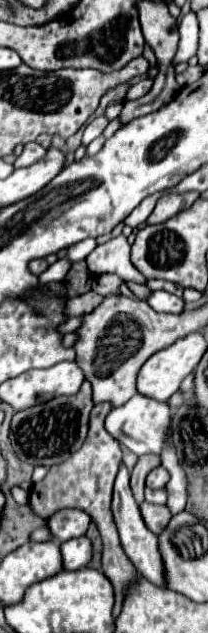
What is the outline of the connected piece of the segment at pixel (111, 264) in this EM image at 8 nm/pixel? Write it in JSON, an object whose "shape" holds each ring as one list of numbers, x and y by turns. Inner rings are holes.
{"shape":[[123,234,109,240,107,244,99,244,87,256,87,266,93,272,113,272,125,282,147,284,147,278,139,274,129,260,129,242]]}

